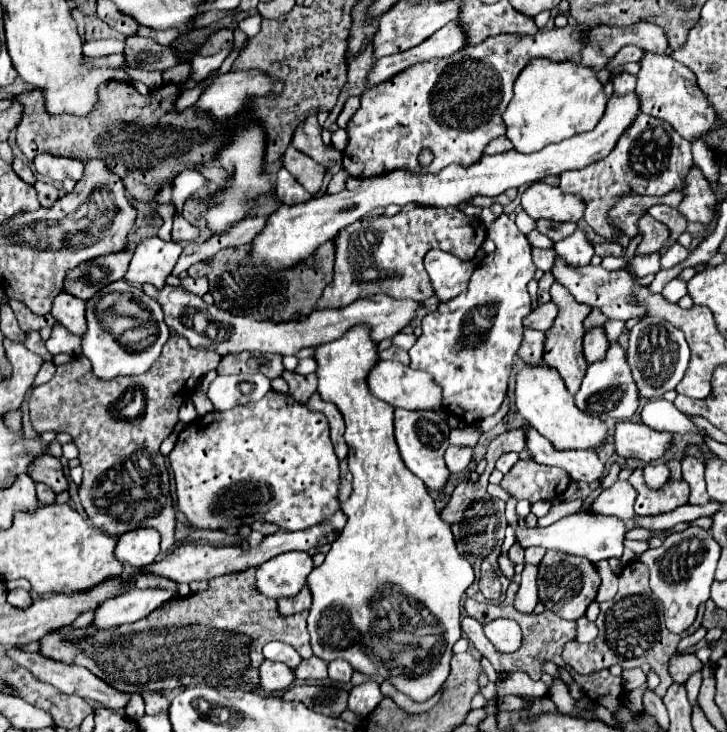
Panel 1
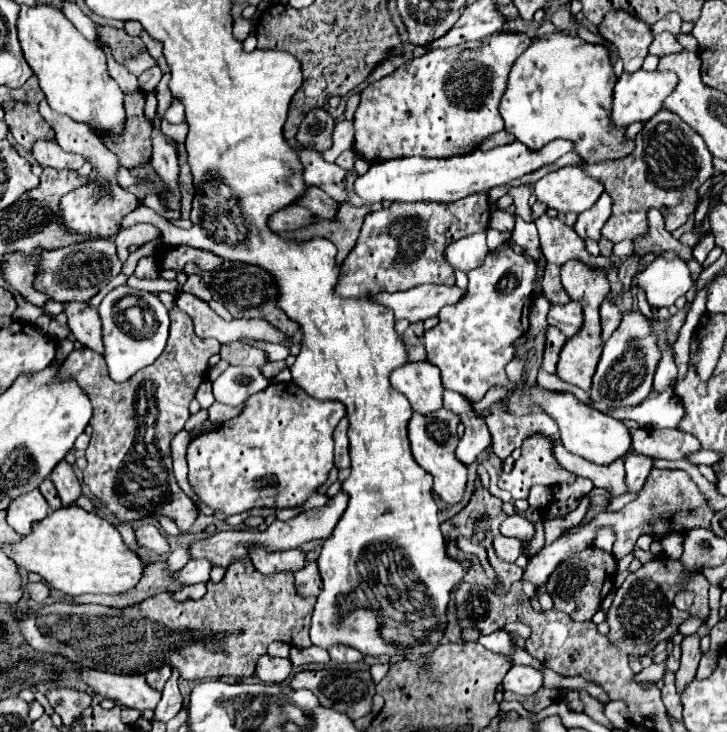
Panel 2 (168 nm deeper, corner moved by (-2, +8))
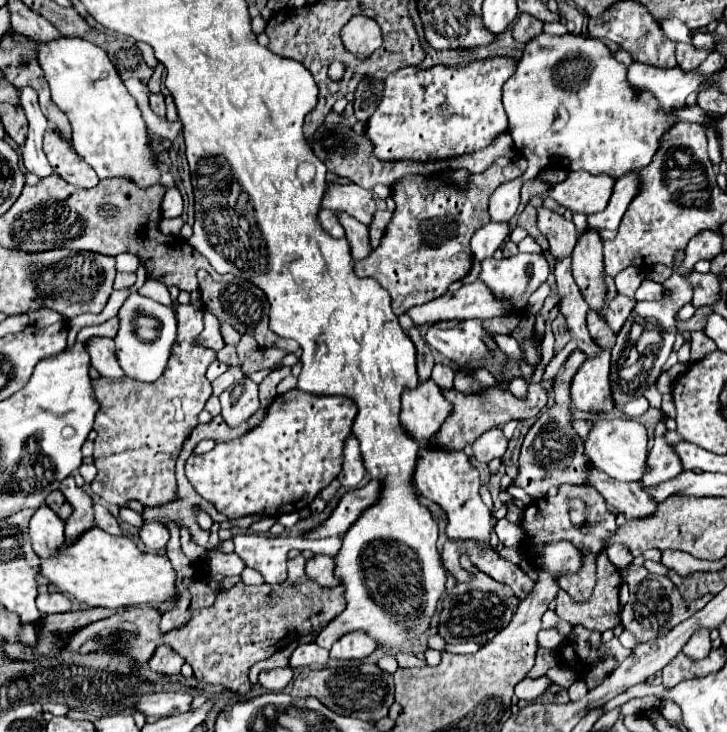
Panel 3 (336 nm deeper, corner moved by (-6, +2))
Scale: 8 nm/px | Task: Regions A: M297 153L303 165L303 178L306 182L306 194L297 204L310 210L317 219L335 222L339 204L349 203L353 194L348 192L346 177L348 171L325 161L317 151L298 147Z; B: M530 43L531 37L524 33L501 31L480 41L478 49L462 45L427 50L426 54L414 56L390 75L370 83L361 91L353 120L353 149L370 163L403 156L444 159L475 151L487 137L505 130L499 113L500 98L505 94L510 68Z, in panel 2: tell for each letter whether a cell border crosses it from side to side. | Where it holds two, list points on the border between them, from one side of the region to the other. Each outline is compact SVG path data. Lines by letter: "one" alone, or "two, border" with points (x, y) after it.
A: two, border (307, 187), (317, 186), (321, 188), (338, 204)
B: one

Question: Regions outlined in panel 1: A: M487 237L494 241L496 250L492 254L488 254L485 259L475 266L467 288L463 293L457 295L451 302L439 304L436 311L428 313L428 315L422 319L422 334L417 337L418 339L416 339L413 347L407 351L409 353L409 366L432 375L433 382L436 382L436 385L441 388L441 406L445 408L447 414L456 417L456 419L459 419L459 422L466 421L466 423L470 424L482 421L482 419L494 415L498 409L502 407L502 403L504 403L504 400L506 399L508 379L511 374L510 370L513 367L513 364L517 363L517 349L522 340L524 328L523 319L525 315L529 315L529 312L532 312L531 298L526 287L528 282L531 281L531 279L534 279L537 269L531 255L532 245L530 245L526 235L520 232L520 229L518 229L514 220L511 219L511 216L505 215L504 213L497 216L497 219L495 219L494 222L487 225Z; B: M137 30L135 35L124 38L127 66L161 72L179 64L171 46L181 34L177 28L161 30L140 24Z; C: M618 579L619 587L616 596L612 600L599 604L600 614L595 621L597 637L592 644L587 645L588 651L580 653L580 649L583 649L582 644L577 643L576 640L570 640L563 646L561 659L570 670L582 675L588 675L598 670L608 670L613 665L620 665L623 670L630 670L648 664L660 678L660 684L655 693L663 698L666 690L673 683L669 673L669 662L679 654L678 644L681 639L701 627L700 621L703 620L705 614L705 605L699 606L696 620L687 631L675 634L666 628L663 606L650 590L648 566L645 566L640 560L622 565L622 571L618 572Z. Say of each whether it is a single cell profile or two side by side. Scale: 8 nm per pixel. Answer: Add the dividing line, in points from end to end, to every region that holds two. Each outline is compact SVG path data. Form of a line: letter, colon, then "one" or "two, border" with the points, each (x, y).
A: one
B: two, border (135, 35), (151, 37), (163, 45), (170, 46)
C: one

